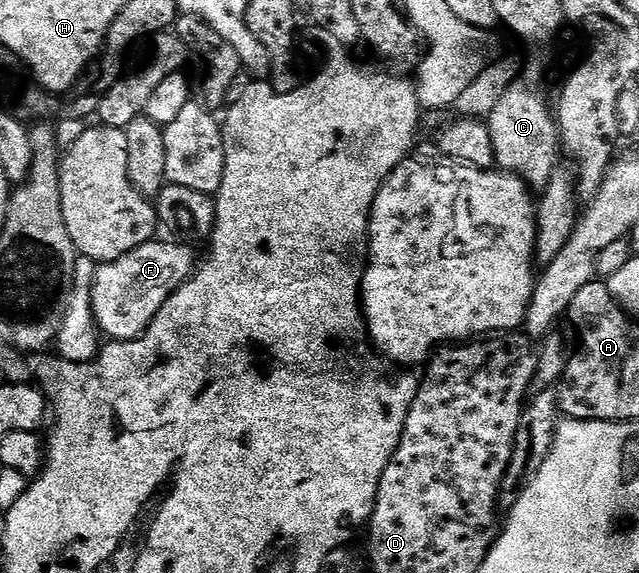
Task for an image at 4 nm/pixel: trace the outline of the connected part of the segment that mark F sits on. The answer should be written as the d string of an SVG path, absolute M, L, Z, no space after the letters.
M162 238L151 240L147 244L137 246L137 250L129 250L121 258L117 258L108 264L98 265L95 281L92 286L92 314L98 331L104 337L111 340L133 340L142 336L149 325L155 321L157 310L165 306L165 302L173 293L193 275L193 263L191 264L191 252L182 248L179 244L166 244Z

